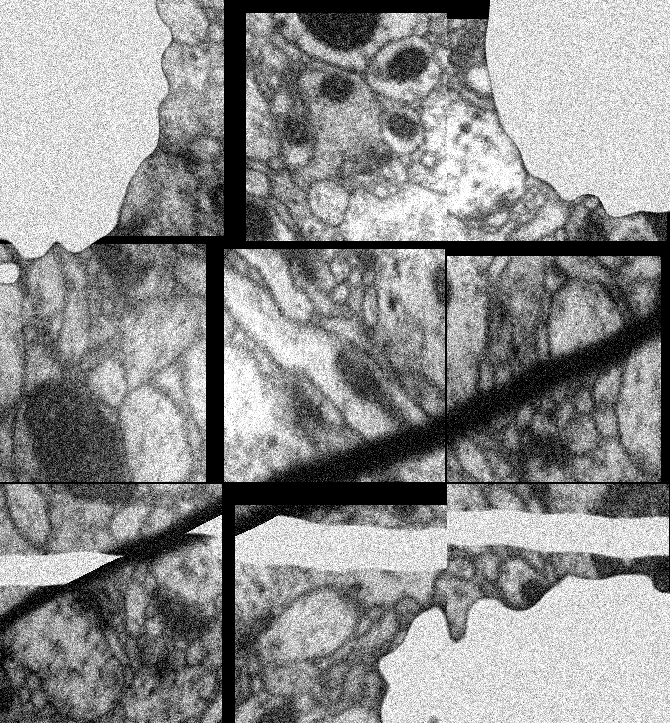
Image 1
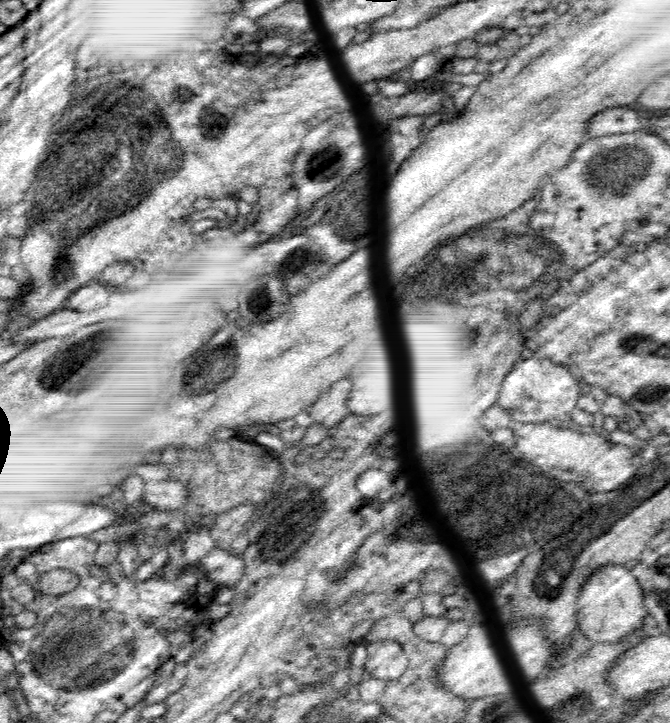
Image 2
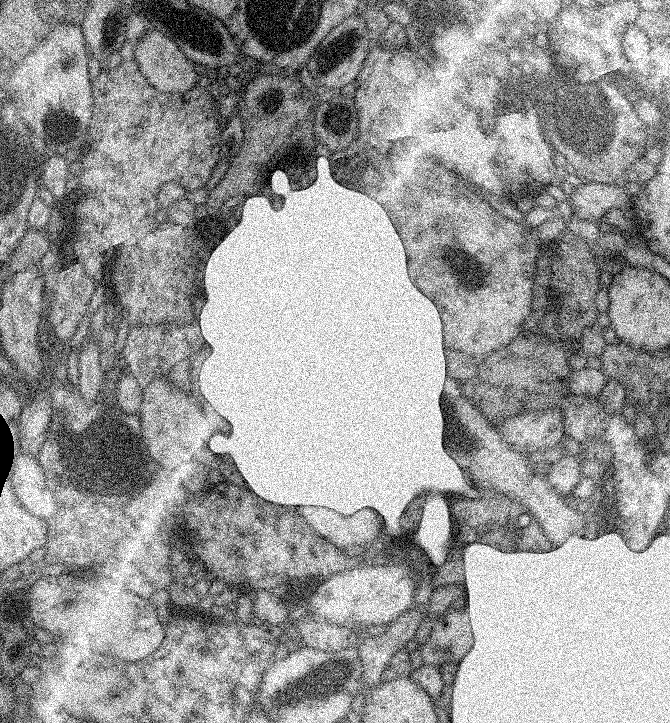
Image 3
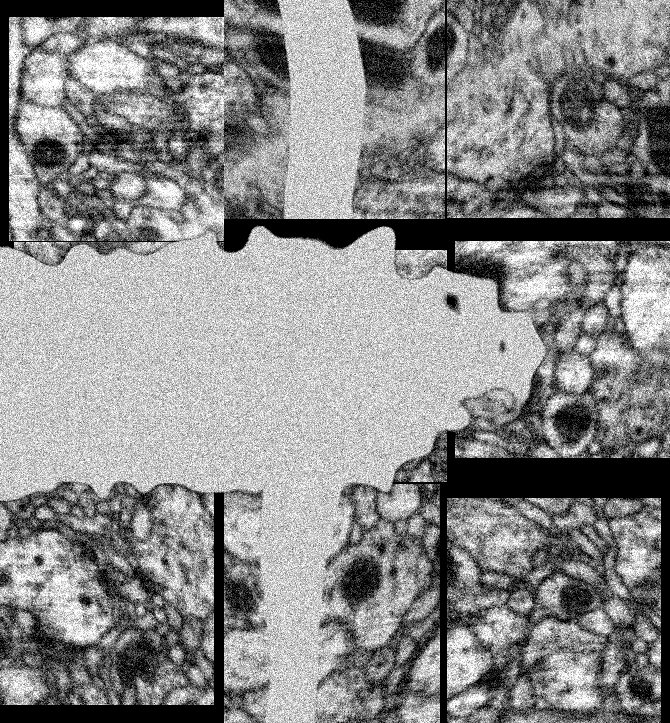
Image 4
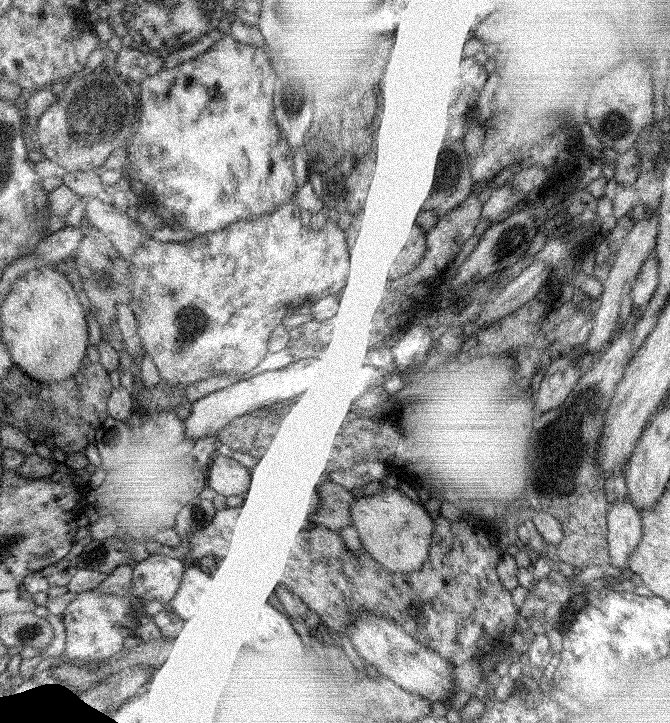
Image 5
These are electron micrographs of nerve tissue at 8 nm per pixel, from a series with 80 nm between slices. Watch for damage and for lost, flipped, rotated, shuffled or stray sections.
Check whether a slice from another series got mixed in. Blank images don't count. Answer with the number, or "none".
2

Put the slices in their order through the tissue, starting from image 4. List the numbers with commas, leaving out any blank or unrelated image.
4, 5, 1, 3

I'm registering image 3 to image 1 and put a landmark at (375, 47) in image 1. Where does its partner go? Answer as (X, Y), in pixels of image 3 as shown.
(318, 36)

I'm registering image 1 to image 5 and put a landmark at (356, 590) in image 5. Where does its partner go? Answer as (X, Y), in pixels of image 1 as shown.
(327, 582)

